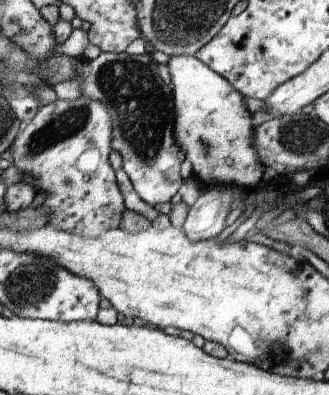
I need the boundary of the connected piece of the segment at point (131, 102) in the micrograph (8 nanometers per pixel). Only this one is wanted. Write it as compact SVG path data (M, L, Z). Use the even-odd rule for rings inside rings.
M101 52L95 59L84 60L68 55L56 55L51 61L38 63L41 76L52 81L52 86L68 78L80 78L81 94L100 101L112 114L113 148L122 158L124 172L131 180L136 194L150 206L170 202L172 196L182 186L180 178L180 156L184 158L174 126L176 126L176 108L174 83L170 79L164 82L159 74L159 64L150 53L128 55Z

